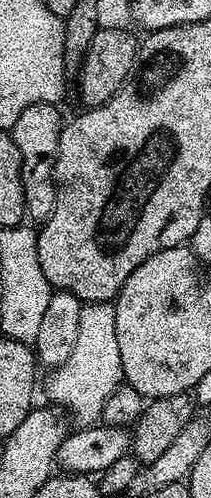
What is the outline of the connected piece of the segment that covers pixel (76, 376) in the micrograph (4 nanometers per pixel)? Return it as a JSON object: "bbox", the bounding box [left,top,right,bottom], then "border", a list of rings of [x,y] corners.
{"bbox":[47,303,124,426],"border":[[[84,303],[77,342],[69,358],[65,358],[65,362],[50,375],[47,380],[47,396],[52,401],[48,401],[62,409],[68,417],[71,415],[76,420],[76,425],[91,426],[102,417],[105,398],[109,398],[109,394],[113,394],[113,390],[117,390],[117,386],[124,383],[121,349],[117,346],[114,303]]]}

